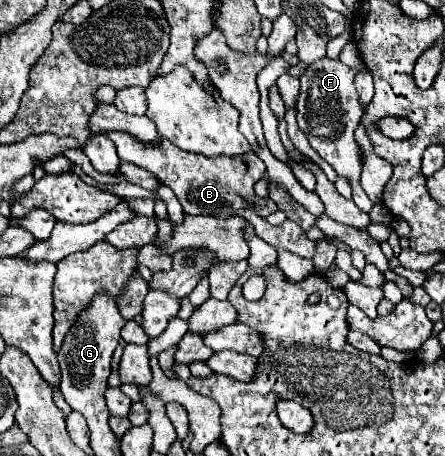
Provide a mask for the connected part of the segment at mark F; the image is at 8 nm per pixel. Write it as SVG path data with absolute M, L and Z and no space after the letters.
M323 57L307 67L307 71L301 75L301 93L297 99L297 123L299 129L307 135L311 147L337 171L339 177L345 177L351 183L353 189L353 201L355 205L369 213L373 203L367 197L367 193L359 185L361 175L361 157L359 147L355 143L355 129L365 113L365 109L359 105L359 95L355 93L355 75L359 73L359 67L347 67L341 61Z

